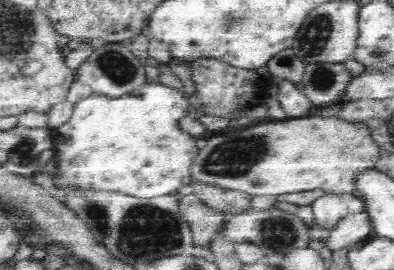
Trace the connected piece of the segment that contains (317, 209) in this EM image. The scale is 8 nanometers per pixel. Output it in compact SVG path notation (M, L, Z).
M328 194L317 198L311 204L314 222L320 228L330 231L347 214L356 214L365 210L362 198L350 194Z

